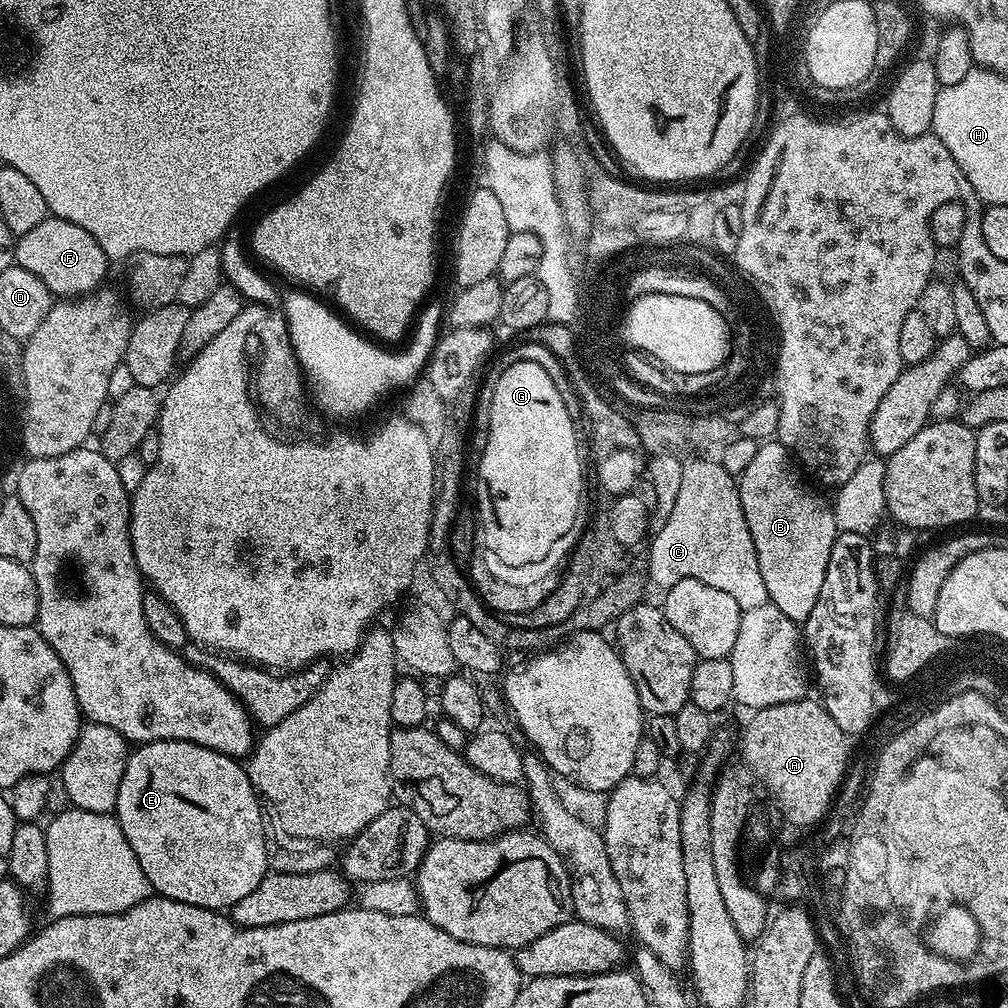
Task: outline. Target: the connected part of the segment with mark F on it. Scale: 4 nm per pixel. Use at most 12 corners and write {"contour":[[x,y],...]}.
{"contour":[[50,214],[15,241],[15,263],[53,297],[105,283],[110,261],[72,220]]}

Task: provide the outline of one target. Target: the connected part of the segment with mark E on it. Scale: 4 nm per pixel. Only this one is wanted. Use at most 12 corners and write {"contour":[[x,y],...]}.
{"contour":[[129,755],[114,815],[153,893],[230,910],[270,871],[239,759]]}

